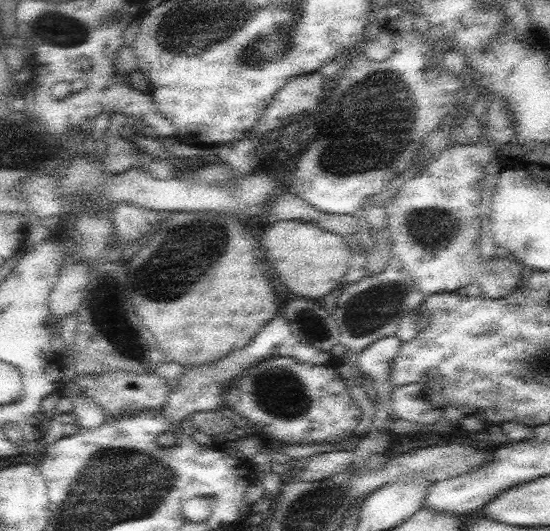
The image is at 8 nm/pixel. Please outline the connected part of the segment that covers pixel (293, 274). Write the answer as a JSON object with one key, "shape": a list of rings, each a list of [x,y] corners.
{"shape":[[[295,220],[281,221],[267,228],[265,247],[275,271],[283,277],[289,291],[313,299],[325,297],[343,281],[354,255],[343,236],[326,231],[315,223]]]}

